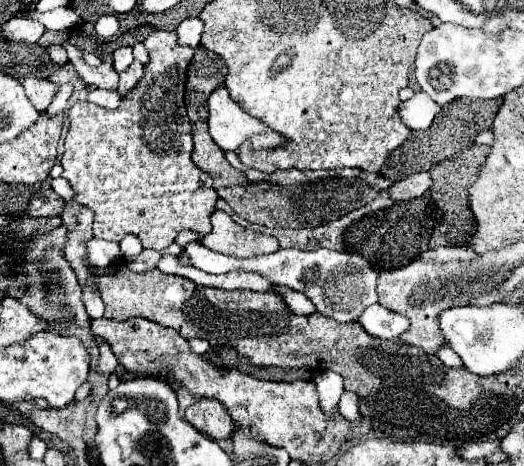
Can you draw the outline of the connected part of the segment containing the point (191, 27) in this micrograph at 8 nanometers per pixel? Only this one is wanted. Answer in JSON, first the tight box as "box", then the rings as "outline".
{"box":[178,18,204,48],"outline":[[[188,18],[178,26],[178,42],[184,46],[192,46],[198,48],[200,46],[200,38],[202,38],[202,30],[204,30],[204,22],[200,18]]]}

